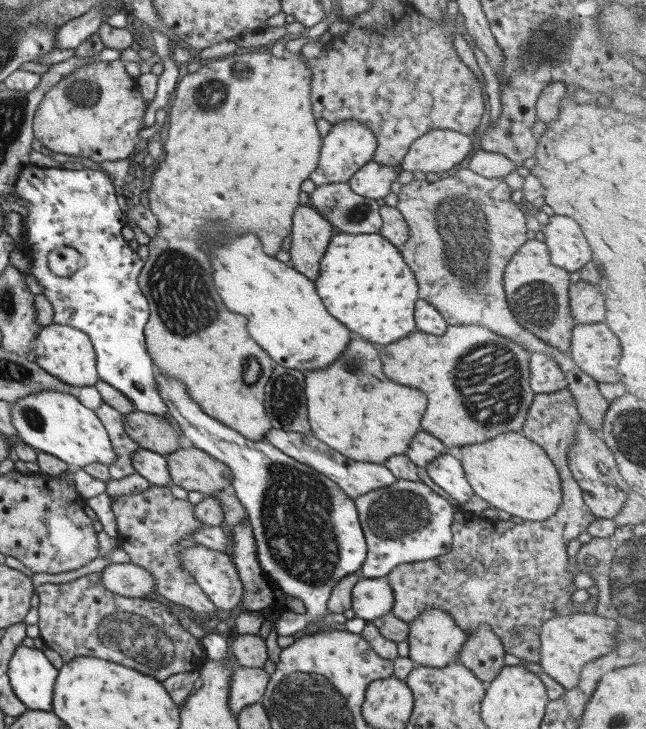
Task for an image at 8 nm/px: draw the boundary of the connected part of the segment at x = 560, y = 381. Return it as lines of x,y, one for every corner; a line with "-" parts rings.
543,352
529,356
530,388
534,394
547,394
566,388
567,382
561,368

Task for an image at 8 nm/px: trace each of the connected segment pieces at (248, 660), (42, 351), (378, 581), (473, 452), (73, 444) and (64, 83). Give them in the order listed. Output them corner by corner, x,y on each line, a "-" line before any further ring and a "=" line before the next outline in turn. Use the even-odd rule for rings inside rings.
242,634
235,637
229,653
238,666
245,668
262,668
267,658
265,642
257,635
=
51,324
43,326
35,336
32,347
32,359
41,370
51,374
53,378
61,380
67,386
92,386
98,378
95,368
95,350
87,334
71,326
=
386,577
364,578
357,581
351,589
350,608
355,617
372,621
389,613
393,600
=
519,431
501,434
483,443
464,445
454,453
473,494
492,508
523,521
542,521
557,511
561,489
556,468
543,450
527,441
=
43,389
33,391
10,402
9,419
19,442
35,450
51,454
54,458
80,468
89,463
111,466
115,454
108,435
93,411
88,410
65,391
=
119,59
105,63
91,62
65,74
55,85
49,87
41,97
33,115
35,147
43,145
51,152
86,157
97,163
117,161
132,156
136,144
141,139
138,132
143,128
143,114
147,102
141,97
136,79
126,74
123,65

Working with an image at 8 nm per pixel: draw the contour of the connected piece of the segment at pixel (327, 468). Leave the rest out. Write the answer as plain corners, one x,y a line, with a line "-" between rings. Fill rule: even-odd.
271,428
265,434
264,439
266,443
277,448
282,454
289,456
289,458
293,458
293,460
297,460
297,462
301,462
301,464
305,464
305,466
309,466
313,471
329,478
329,481
333,482
339,489
343,490
345,496
349,496
349,498
354,499
366,492
385,486
391,486
397,480
382,464
357,462
355,459
341,456
339,452
331,450
329,446
325,446
323,442
319,442
319,440
313,438
313,436
305,436
297,432

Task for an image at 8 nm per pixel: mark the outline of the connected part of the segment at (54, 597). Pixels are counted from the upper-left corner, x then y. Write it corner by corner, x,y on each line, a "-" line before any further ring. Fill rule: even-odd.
99,572
78,577
66,583
44,583
34,588
38,596
38,634
45,648
57,652
63,663
75,656
87,656
115,662
115,664
141,671
161,682
171,674
198,671
205,659
200,641
183,628
178,619
168,612
167,607
155,600
145,598
122,597
103,588

